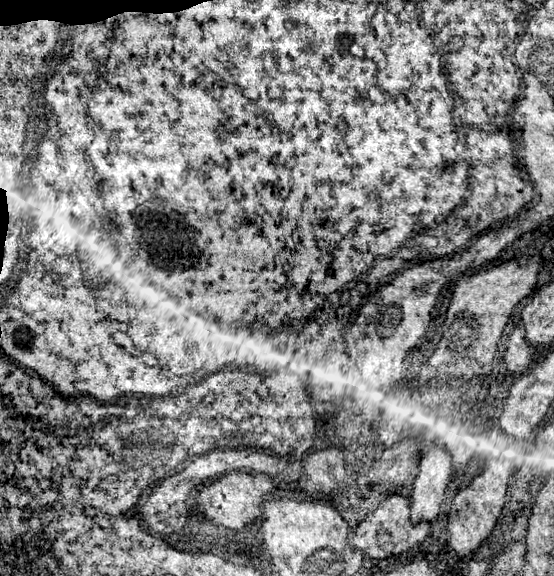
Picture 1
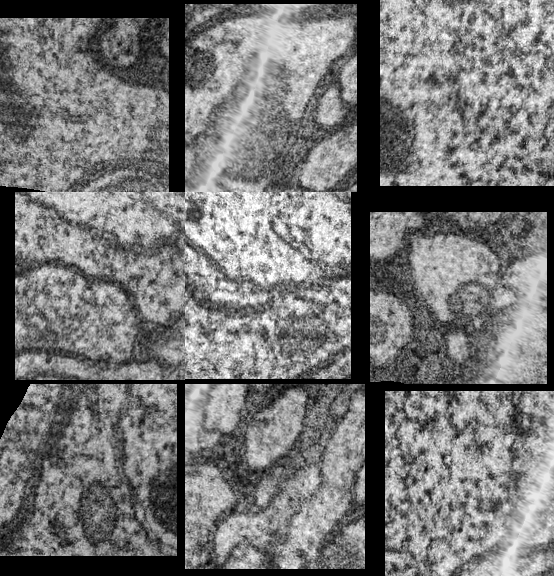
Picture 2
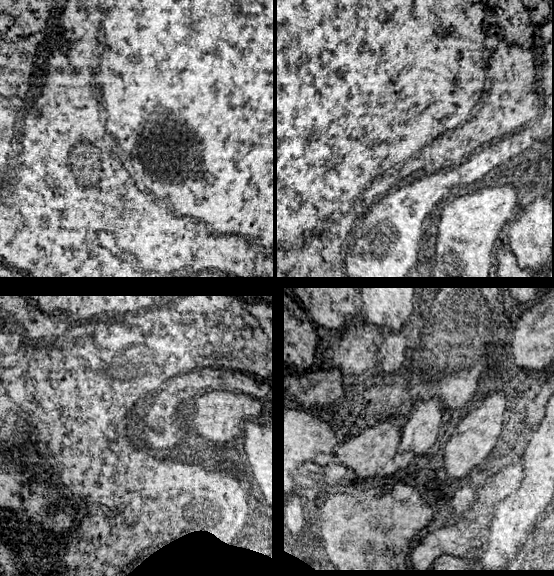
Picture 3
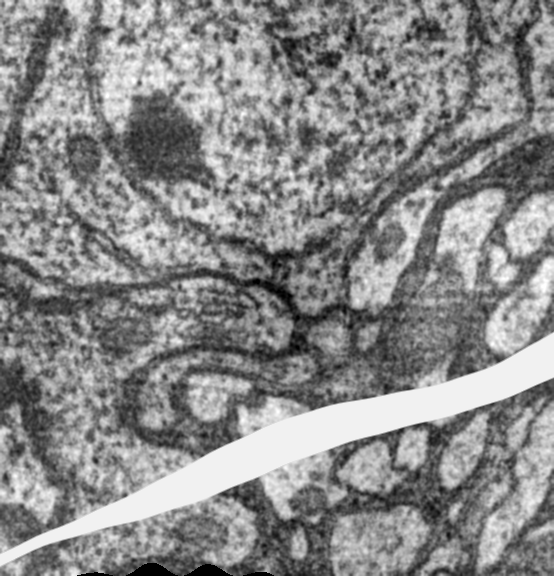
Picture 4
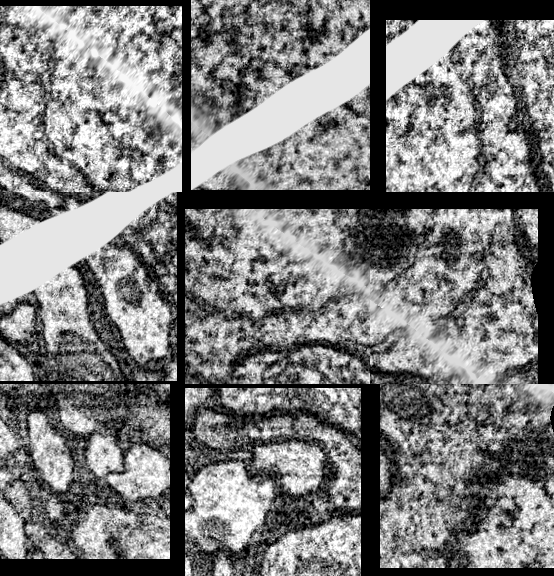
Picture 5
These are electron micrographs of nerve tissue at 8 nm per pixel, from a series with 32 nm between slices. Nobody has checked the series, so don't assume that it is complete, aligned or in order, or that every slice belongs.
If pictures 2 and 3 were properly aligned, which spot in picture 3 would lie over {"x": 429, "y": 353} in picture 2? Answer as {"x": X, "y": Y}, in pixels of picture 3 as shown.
{"x": 258, "y": 535}

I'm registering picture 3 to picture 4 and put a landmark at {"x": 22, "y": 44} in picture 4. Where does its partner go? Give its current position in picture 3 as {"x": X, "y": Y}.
{"x": 19, "y": 58}

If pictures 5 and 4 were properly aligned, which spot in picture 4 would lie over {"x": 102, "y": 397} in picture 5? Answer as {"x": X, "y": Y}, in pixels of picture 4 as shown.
{"x": 405, "y": 361}

